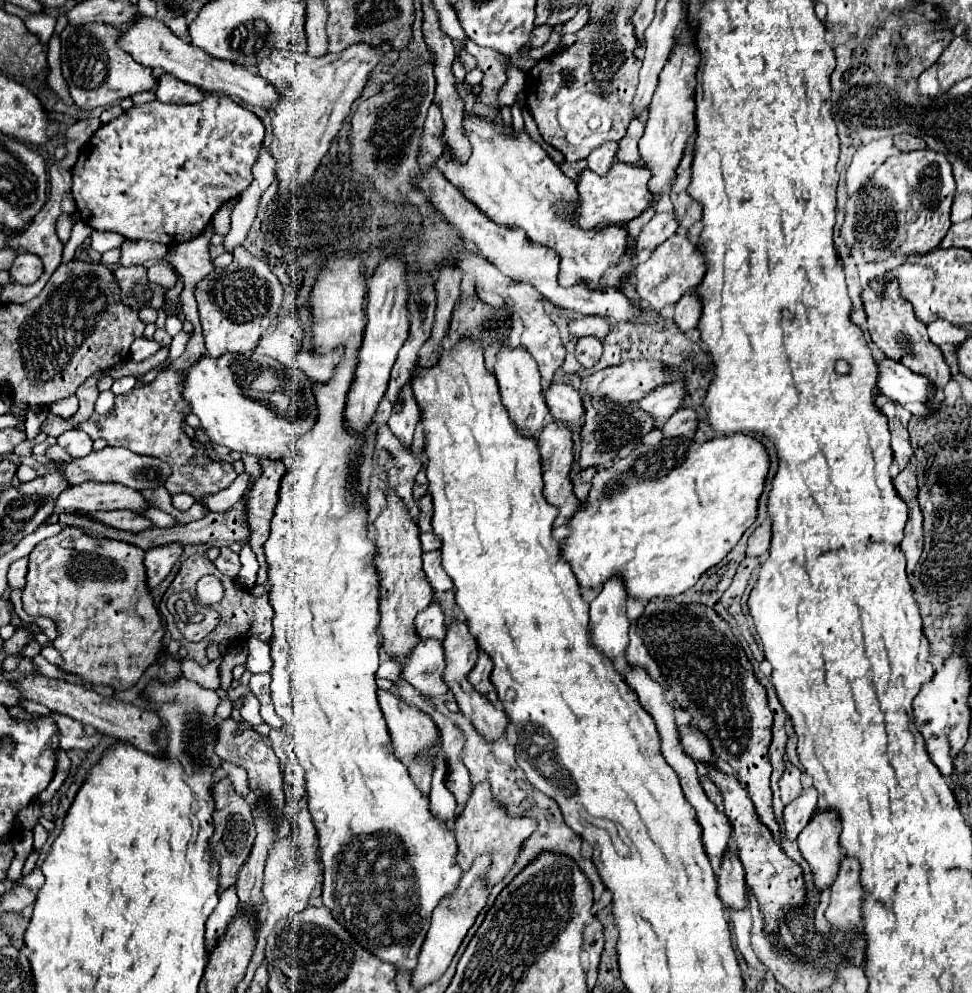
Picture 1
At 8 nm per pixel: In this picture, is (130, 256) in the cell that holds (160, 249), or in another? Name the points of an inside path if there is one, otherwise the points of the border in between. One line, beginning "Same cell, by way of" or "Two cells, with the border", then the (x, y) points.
Same cell, by way of (146, 253)

